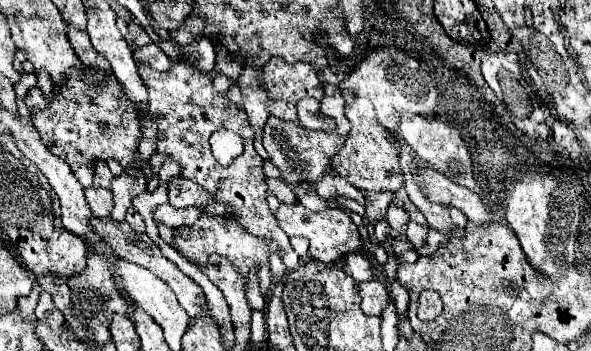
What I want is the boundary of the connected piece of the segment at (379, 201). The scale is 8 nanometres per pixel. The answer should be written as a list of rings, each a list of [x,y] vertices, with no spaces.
[[[378,191],[378,193],[366,193],[366,217],[372,225],[376,221],[382,221],[386,217],[386,209],[392,203],[394,195],[390,191]]]

